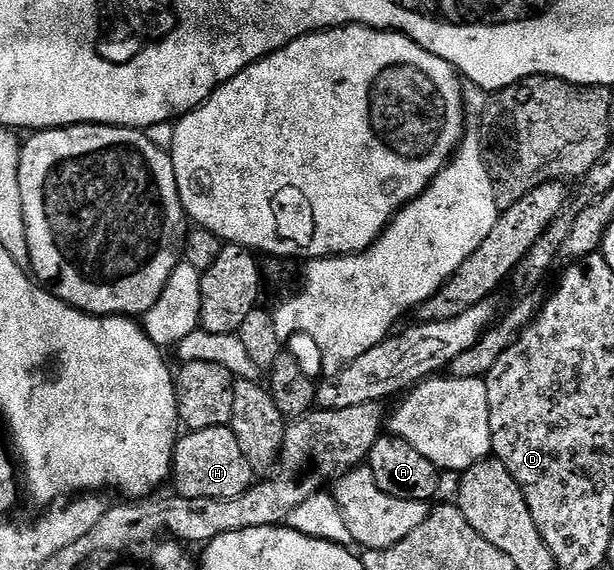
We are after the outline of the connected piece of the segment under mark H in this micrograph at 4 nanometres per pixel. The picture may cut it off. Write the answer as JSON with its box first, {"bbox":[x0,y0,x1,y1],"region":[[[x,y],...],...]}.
{"bbox":[171,427,254,499],"region":[[[210,427],[197,429],[183,434],[176,442],[176,449],[172,452],[171,484],[176,484],[175,496],[186,499],[234,499],[252,488],[254,472],[250,463],[242,453],[241,444],[231,427]]]}

